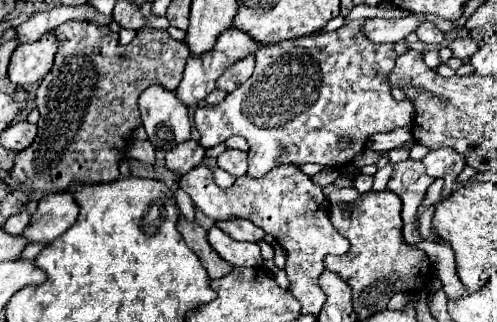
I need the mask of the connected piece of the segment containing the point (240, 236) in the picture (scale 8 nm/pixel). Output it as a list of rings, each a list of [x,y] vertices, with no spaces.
[[[226,220],[226,222],[216,222],[216,226],[220,226],[224,232],[234,236],[236,240],[258,242],[264,238],[264,230],[248,220]]]

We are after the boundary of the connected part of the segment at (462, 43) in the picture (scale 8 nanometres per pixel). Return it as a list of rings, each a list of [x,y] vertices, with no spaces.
[[[458,36],[450,42],[450,50],[452,50],[452,56],[460,60],[468,60],[478,50],[478,44],[470,36]]]

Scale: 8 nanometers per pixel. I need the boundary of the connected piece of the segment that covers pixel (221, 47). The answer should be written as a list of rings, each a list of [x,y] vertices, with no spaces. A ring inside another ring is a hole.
[[[234,26],[226,28],[226,30],[218,36],[218,40],[216,40],[216,44],[214,44],[212,50],[200,54],[200,56],[190,56],[190,58],[188,58],[186,70],[184,70],[184,76],[182,76],[180,86],[176,88],[176,94],[180,96],[180,100],[182,100],[186,106],[192,106],[192,104],[196,104],[198,100],[204,100],[204,98],[216,88],[216,80],[220,78],[220,74],[222,74],[226,68],[230,68],[232,64],[236,64],[238,60],[242,60],[242,58],[248,56],[248,54],[256,54],[260,48],[264,48],[264,44],[256,42],[250,34],[246,34],[246,32],[242,32],[242,30],[234,28]]]

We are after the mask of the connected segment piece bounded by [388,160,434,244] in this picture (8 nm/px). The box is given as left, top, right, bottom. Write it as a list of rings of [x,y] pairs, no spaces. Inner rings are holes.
[[[406,160],[394,166],[394,172],[390,176],[388,188],[396,192],[402,200],[402,220],[404,220],[404,238],[408,244],[416,244],[422,236],[418,234],[418,206],[424,200],[426,188],[434,182],[424,172],[424,164],[418,160]]]

